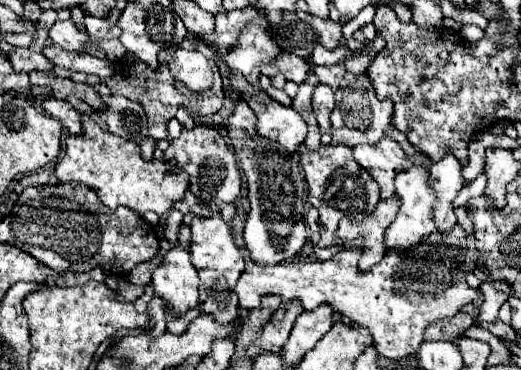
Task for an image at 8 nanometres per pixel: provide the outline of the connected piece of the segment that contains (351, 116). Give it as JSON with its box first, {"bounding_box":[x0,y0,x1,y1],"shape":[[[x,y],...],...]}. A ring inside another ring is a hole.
{"bounding_box":[332,74,432,168],"shape":[[[346,74],[340,82],[340,90],[336,92],[336,108],[332,112],[332,144],[346,144],[346,146],[358,146],[358,144],[378,144],[382,136],[390,136],[396,140],[401,148],[410,155],[413,162],[418,166],[430,168],[432,163],[412,146],[402,132],[392,128],[392,102],[378,100],[376,92],[372,90],[372,82],[368,82],[368,76],[354,76]]]}

